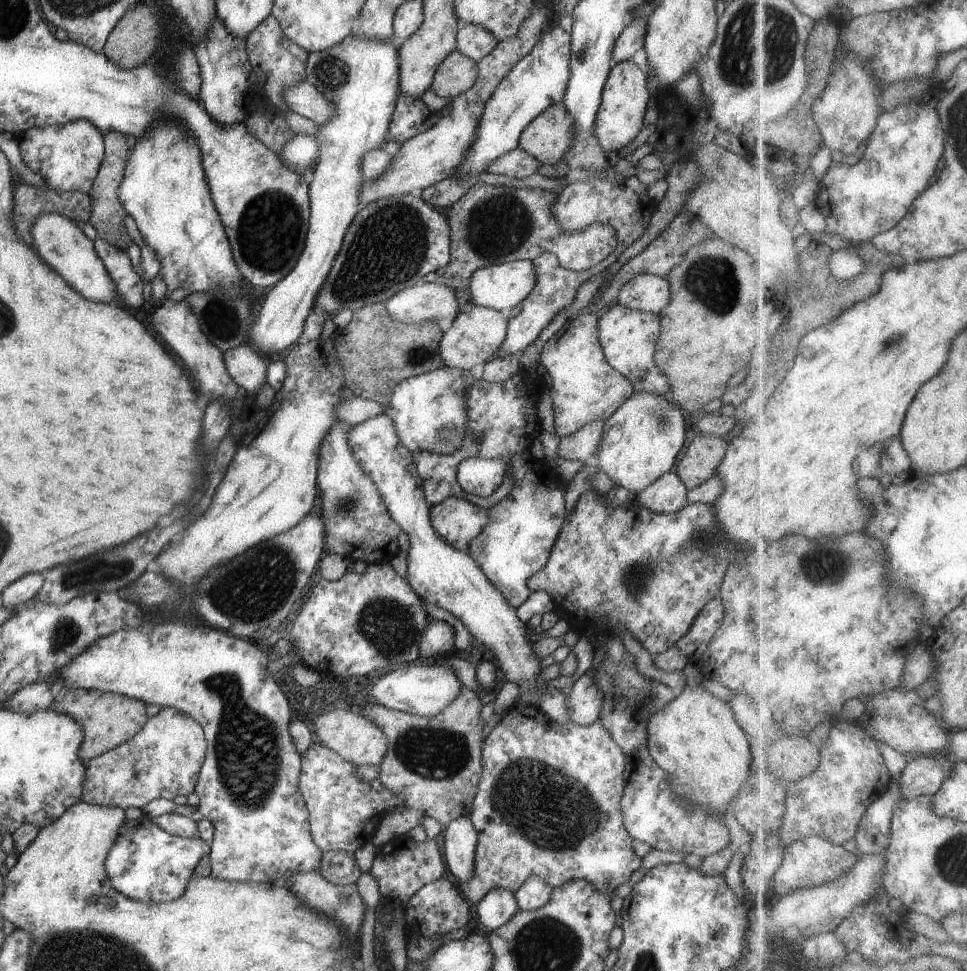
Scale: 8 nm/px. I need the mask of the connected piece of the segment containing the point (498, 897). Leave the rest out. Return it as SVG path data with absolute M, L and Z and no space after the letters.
M504 888L490 890L476 906L478 922L491 932L509 922L518 910L514 894Z

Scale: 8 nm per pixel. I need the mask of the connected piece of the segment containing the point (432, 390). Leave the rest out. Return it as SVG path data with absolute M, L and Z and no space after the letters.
M448 366L401 381L393 390L384 414L394 422L398 438L410 453L428 450L436 454L454 454L466 428L466 388L476 378L472 372Z

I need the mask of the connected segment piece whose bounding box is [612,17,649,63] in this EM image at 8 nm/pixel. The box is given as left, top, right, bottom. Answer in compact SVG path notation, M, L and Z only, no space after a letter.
M634 17L633 22L620 34L612 54L614 62L631 61L643 48L649 17Z

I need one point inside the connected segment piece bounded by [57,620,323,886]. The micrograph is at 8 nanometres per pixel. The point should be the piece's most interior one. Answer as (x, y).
(248, 786)

